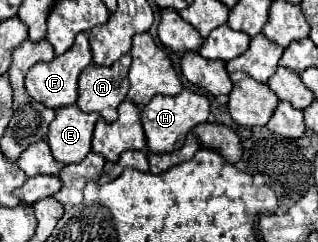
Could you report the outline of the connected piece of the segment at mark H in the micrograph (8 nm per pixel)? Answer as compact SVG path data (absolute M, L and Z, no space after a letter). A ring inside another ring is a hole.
M183 90L177 96L153 96L153 100L141 110L141 122L147 138L147 152L169 154L183 146L183 140L191 128L207 122L209 100L193 90Z

